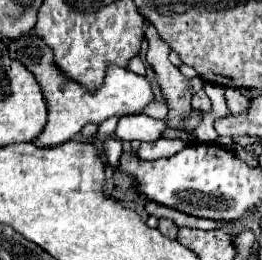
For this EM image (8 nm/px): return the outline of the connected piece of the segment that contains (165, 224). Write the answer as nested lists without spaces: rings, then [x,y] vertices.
[[[159,218],[159,232],[163,234],[163,236],[167,236],[169,240],[175,240],[177,238],[177,224],[175,222],[171,222],[171,220],[165,220],[165,218]]]

